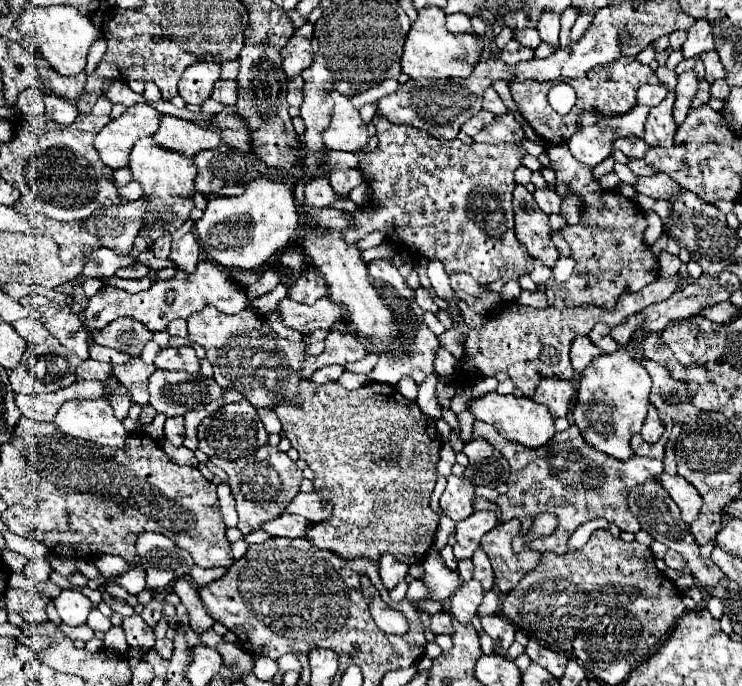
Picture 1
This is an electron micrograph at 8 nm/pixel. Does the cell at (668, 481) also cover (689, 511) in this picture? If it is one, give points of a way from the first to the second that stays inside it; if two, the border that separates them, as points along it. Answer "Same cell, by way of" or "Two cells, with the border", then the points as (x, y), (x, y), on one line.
Same cell, by way of (687, 493)

